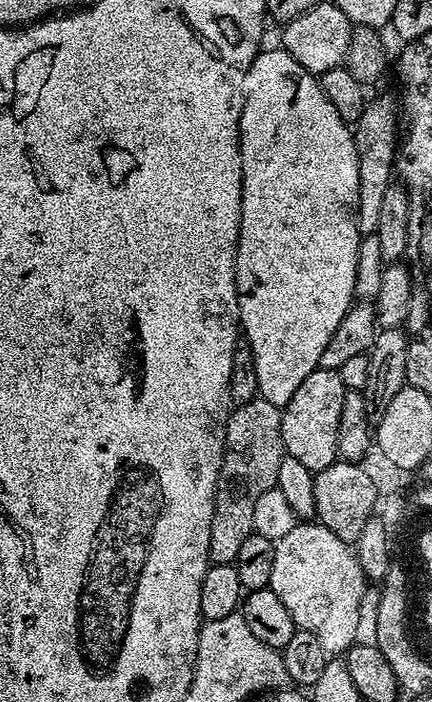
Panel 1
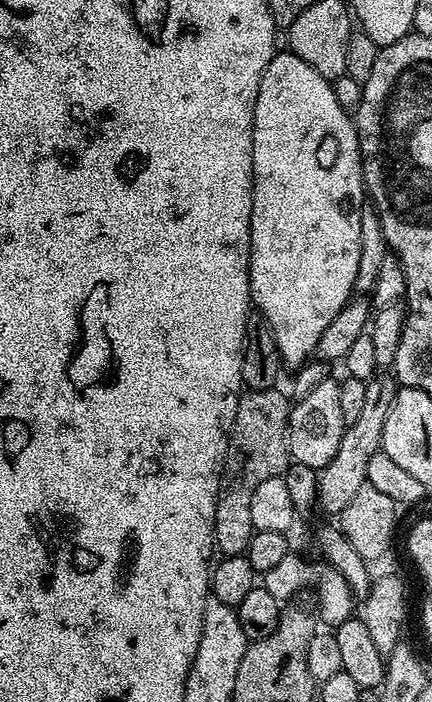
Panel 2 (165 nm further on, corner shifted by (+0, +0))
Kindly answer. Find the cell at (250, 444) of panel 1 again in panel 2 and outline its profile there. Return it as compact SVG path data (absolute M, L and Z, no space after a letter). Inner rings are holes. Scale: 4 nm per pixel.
M279 387L266 390L245 391L234 414L232 430L228 437L228 459L220 481L220 493L216 499L216 543L224 556L247 553L248 543L254 531L250 522L250 502L254 490L266 482L266 478L283 476L290 467L288 455L288 414L290 400L280 393Z

